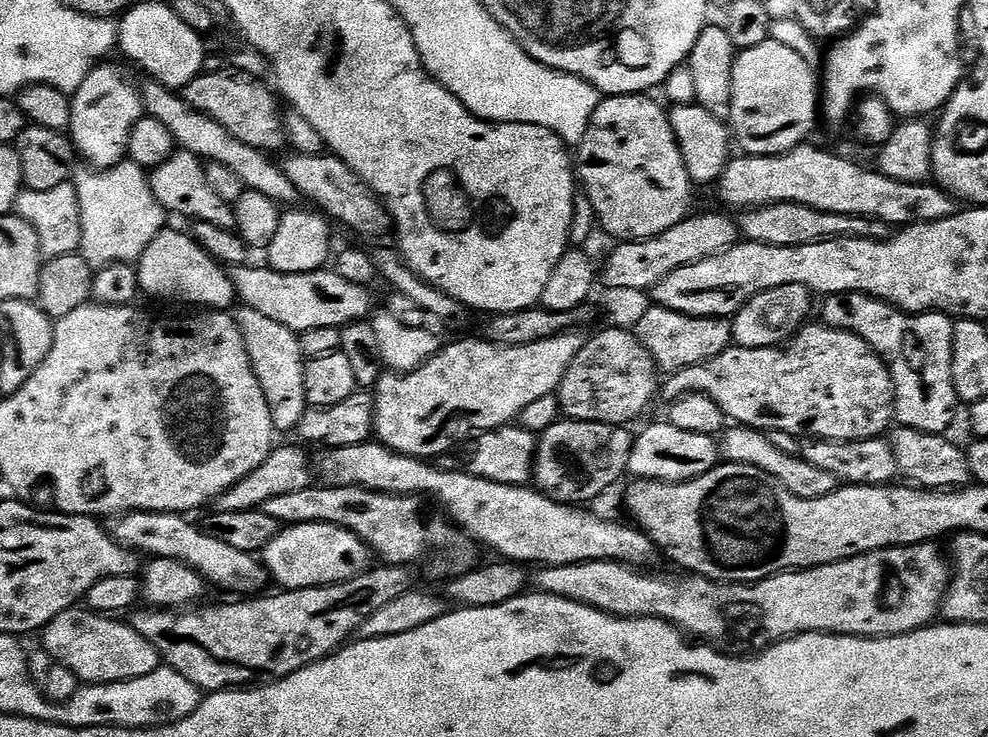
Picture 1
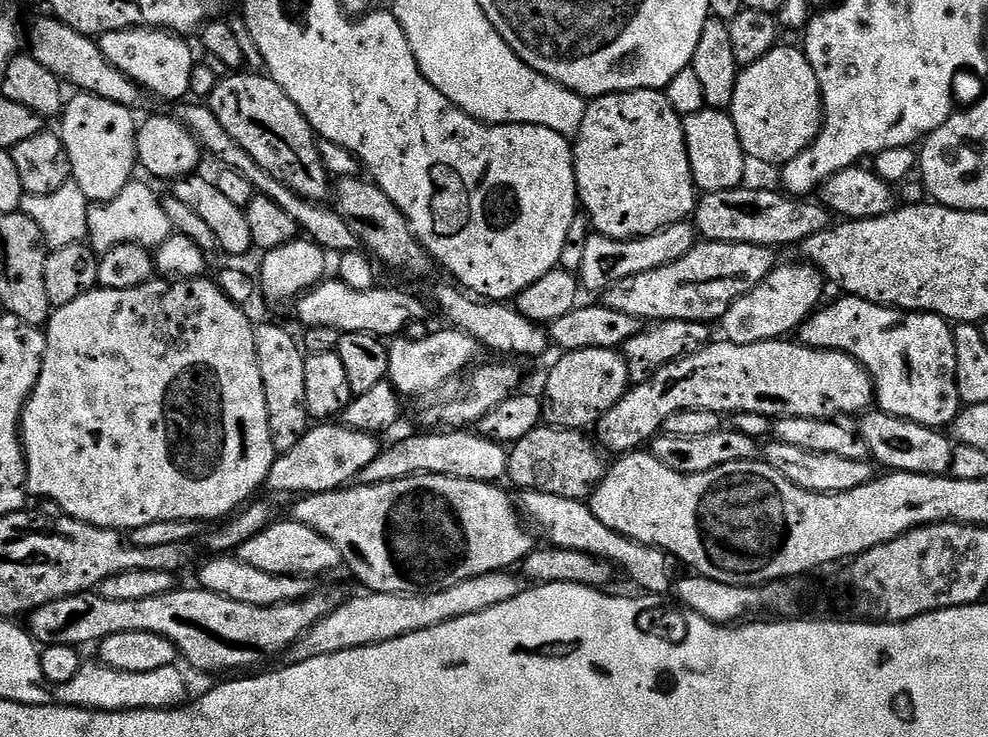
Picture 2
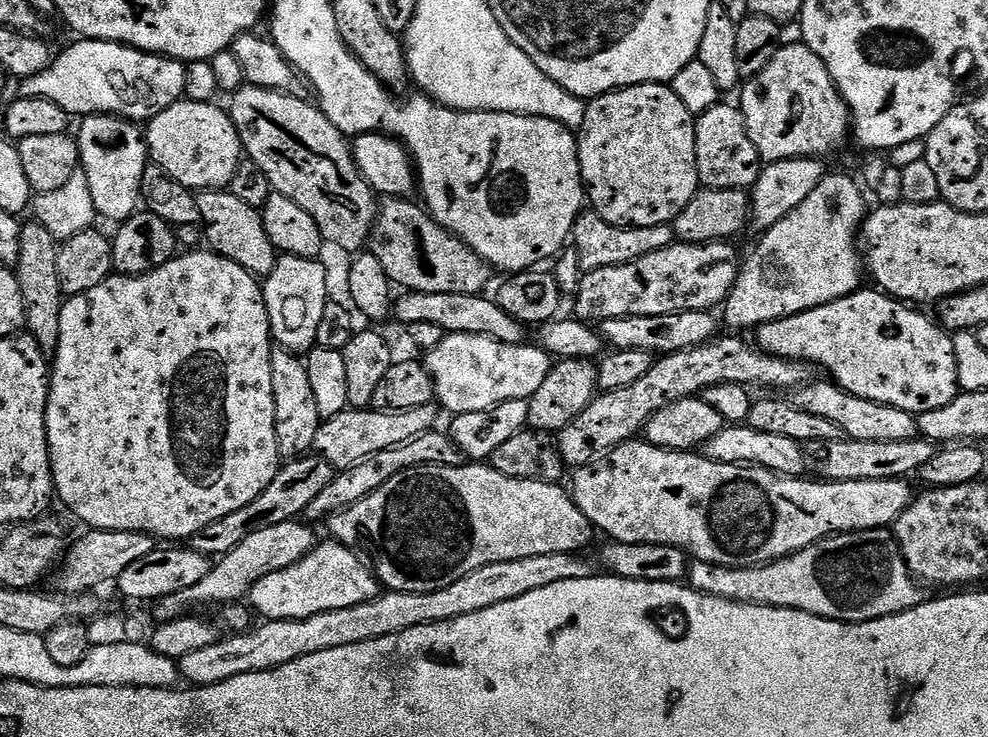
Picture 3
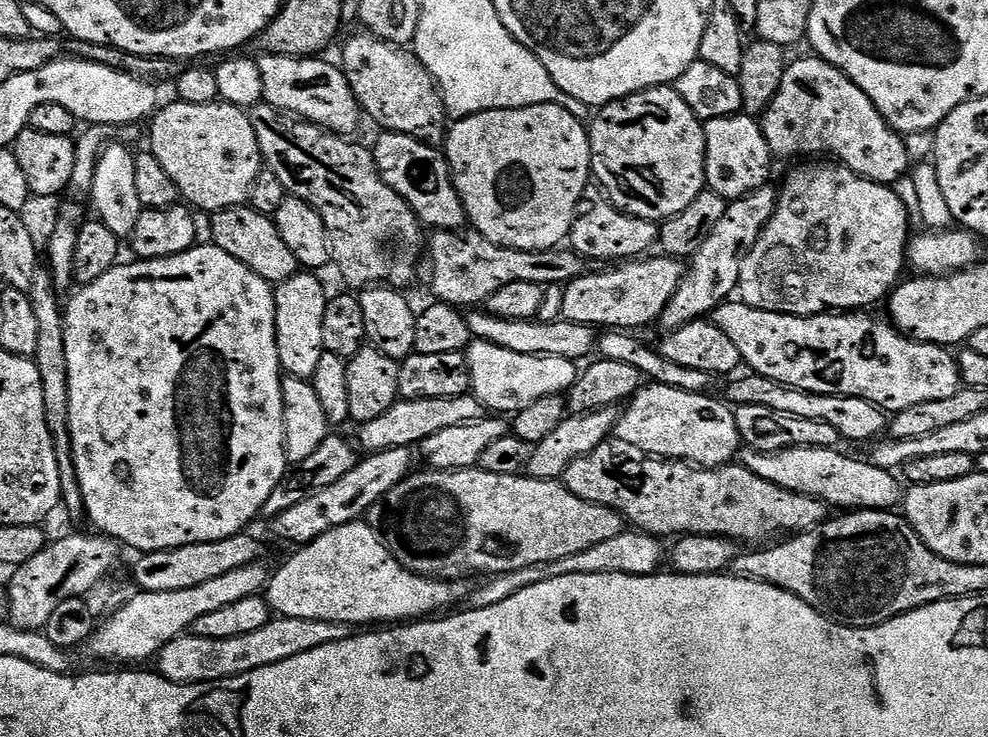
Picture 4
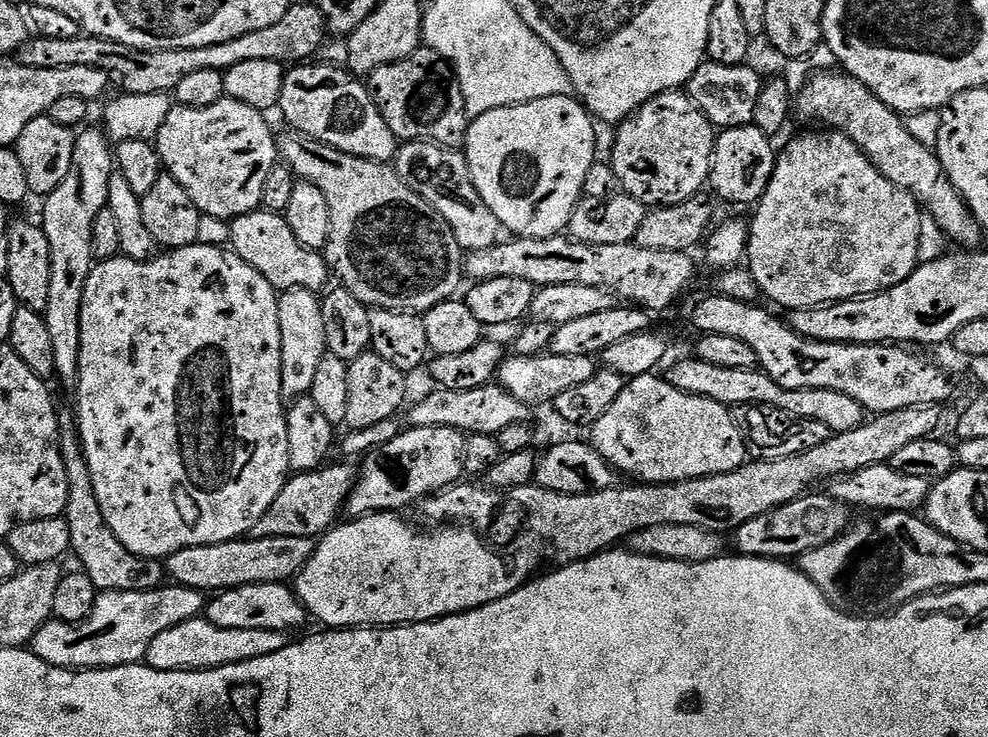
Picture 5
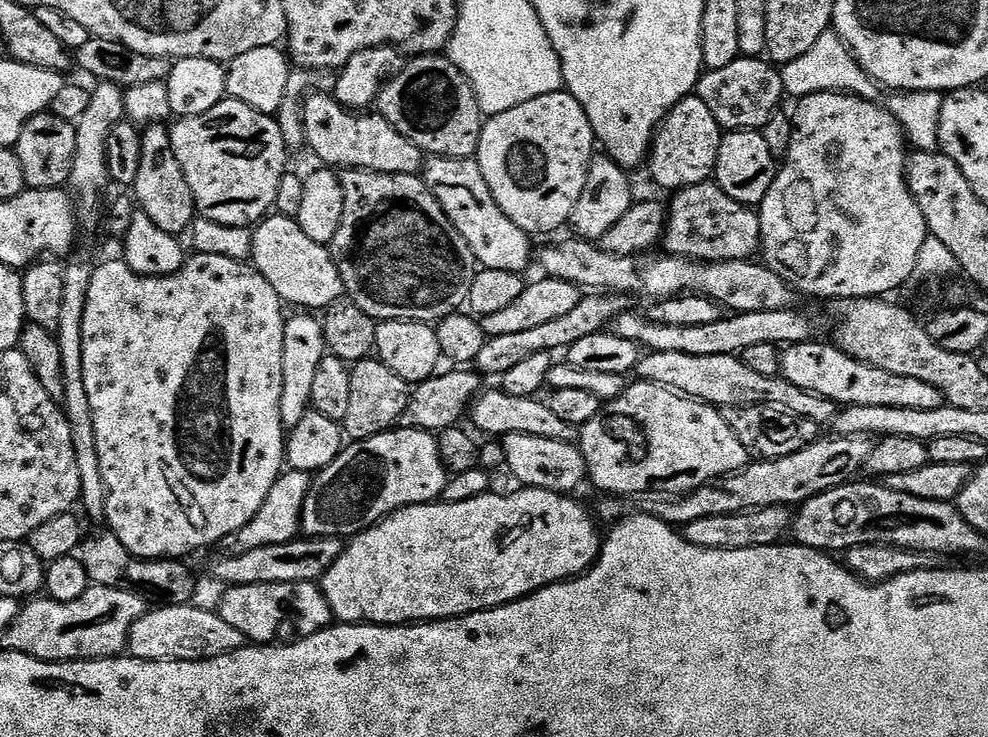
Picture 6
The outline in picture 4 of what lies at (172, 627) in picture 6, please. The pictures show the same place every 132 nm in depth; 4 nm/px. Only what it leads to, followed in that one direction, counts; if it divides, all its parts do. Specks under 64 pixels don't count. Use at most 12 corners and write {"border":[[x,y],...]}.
{"border":[[280,616],[158,653],[170,682],[225,680],[347,640],[350,624]]}

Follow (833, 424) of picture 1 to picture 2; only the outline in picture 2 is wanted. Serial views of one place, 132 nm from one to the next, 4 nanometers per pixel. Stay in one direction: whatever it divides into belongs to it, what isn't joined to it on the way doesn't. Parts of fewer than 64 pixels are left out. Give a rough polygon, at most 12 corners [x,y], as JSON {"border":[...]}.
{"border":[[709,342],[595,424],[643,449],[686,410],[836,420],[873,403],[854,357]]}

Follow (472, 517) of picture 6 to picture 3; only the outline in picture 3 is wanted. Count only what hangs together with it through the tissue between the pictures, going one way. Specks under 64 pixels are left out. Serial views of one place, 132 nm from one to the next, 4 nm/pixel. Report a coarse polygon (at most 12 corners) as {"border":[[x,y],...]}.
{"border":[[317,543],[254,582],[251,611],[305,620],[381,595],[357,553]]}

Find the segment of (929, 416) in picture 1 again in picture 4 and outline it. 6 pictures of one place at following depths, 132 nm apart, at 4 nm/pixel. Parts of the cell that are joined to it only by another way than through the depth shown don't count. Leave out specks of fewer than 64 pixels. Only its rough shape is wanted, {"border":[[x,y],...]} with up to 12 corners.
{"border":[[860,310],[710,319],[785,388],[889,414],[958,394],[960,365]]}

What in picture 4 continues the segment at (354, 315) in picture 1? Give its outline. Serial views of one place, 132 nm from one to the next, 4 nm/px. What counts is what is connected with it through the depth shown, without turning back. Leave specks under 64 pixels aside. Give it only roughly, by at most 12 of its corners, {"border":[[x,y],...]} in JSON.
{"border":[[469,311],[475,339],[514,354],[584,362],[597,329],[563,318]]}

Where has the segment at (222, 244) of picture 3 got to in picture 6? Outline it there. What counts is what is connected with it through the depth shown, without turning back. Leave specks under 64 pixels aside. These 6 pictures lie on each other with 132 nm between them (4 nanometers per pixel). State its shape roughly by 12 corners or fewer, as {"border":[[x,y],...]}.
{"border":[[290,216],[252,233],[251,263],[285,305],[345,295],[329,245]]}

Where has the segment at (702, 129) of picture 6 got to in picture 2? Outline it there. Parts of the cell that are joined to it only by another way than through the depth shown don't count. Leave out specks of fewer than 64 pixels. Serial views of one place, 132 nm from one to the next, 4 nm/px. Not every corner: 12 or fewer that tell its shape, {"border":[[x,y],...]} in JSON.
{"border":[[655,88],[585,107],[572,165],[601,236],[696,211],[683,119]]}

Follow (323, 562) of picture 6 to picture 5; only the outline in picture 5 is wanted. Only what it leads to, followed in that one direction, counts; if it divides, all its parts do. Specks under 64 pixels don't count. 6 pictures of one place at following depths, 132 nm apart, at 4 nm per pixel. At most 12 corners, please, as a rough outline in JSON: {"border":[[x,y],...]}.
{"border":[[241,538],[178,550],[166,572],[219,594],[283,584],[317,541]]}

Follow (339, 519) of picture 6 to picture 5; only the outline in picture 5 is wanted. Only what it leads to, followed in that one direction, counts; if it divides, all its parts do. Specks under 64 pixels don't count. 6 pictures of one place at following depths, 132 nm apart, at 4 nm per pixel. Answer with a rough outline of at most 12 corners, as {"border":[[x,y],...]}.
{"border":[[401,430],[363,457],[349,517],[404,510],[461,479],[465,433]]}

